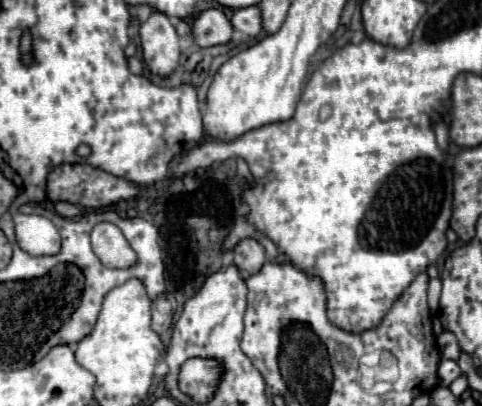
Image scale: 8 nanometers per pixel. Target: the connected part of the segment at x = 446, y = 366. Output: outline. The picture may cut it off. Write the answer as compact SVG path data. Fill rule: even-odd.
M442 359L440 367L438 367L438 373L440 373L440 385L444 385L444 387L448 387L454 379L464 375L462 369L458 367L458 363L452 361L452 359Z

